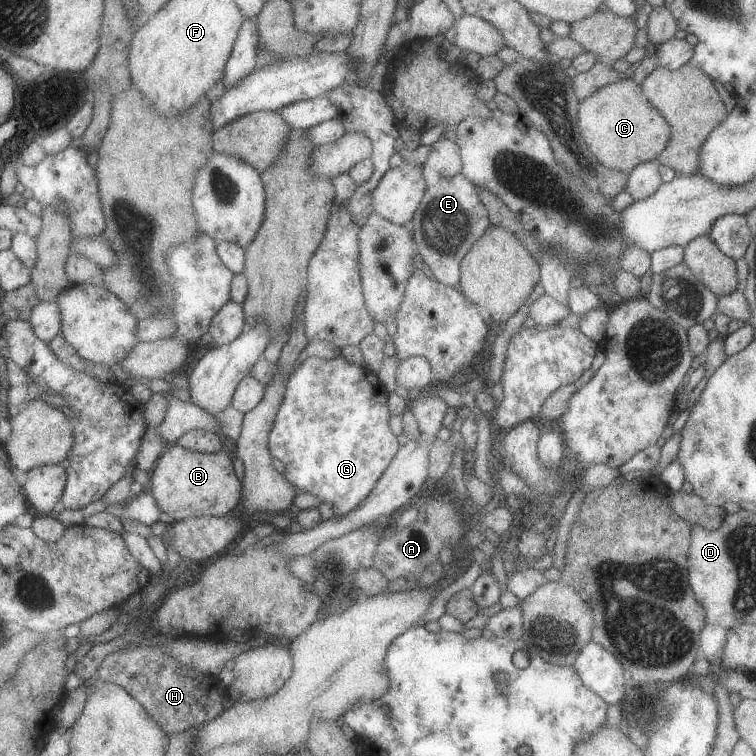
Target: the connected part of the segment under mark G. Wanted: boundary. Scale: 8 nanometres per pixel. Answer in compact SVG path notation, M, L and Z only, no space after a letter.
M342 354L328 360L306 358L290 376L285 400L270 434L271 454L285 464L284 474L291 484L319 496L323 502L331 502L335 515L345 516L378 486L379 479L399 452L397 434L389 426L389 412L389 392L367 366L347 362Z

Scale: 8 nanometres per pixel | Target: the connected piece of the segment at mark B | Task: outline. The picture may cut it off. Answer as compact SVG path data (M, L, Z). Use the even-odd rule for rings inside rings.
M195 429L181 436L177 445L166 449L150 475L150 491L159 510L176 520L235 513L243 499L243 481L235 472L233 460L221 448L219 434Z

